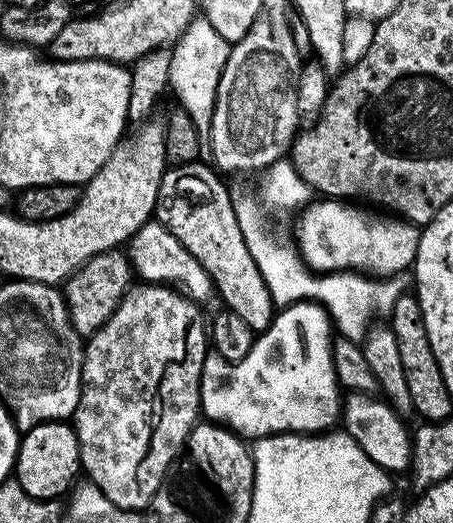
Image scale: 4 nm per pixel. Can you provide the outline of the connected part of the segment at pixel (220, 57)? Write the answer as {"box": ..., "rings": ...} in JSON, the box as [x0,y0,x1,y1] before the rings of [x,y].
{"box":[170,16,230,142],"rings":[[[197,16],[177,39],[171,50],[170,89],[177,94],[180,107],[185,109],[195,121],[195,126],[203,142],[209,140],[216,92],[220,76],[228,60],[230,47],[230,43],[219,36],[207,17]]]}

